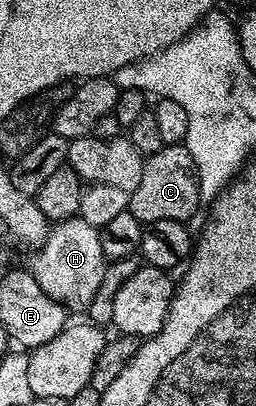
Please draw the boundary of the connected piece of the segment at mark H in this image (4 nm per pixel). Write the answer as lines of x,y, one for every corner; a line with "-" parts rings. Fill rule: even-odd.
79,217
55,222
49,228
42,246
31,255
34,256
28,264
29,273
36,277
36,285
40,285
40,289
44,289
48,297
52,297
71,312
85,312
89,308
92,297
96,297
96,289
100,289
100,277
104,277
108,262
102,252
99,228
86,224

